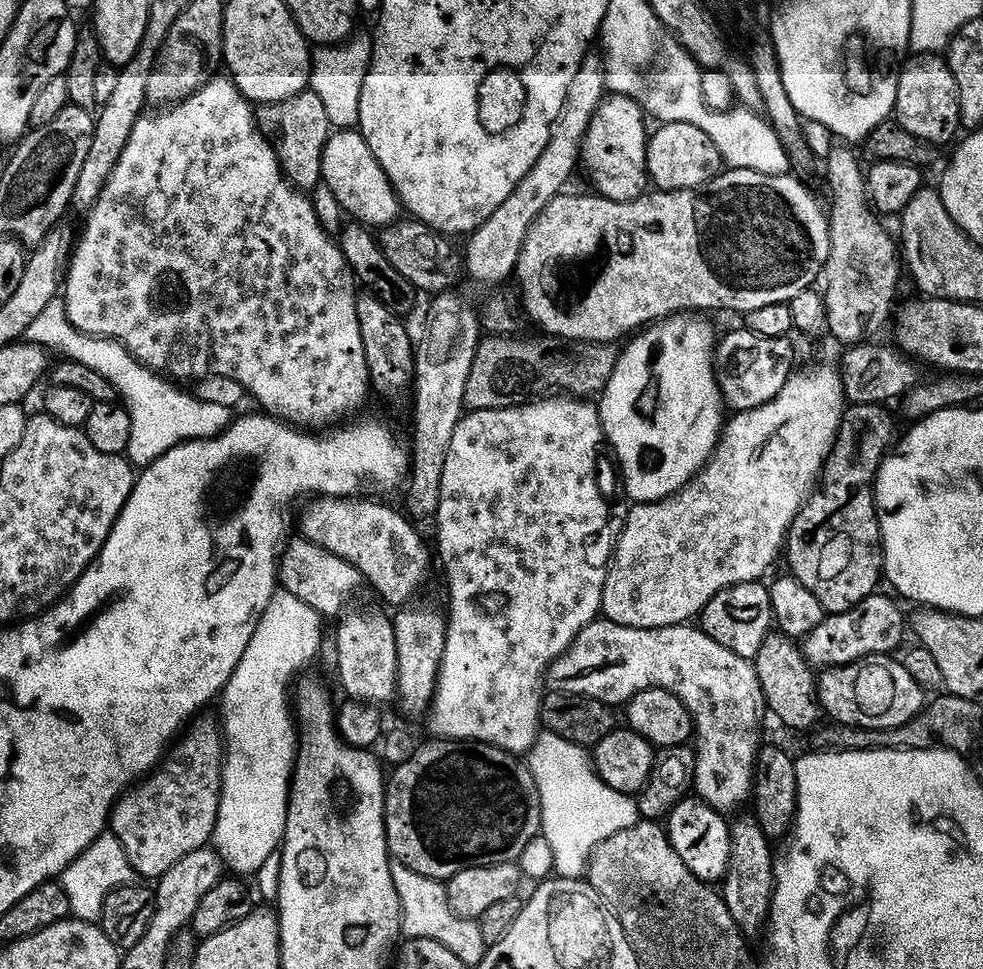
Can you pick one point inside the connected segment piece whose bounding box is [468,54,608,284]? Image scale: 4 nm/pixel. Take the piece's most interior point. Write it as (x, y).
(494, 252)

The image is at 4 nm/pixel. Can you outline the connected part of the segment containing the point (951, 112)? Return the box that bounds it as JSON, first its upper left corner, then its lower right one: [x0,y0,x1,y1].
[895,54,962,146]

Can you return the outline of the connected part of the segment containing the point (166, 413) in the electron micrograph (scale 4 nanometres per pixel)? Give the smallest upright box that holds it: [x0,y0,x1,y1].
[44,320,233,469]

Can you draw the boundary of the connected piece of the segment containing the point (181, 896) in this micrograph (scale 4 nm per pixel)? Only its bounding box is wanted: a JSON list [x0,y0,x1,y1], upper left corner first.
[150,846,226,950]

